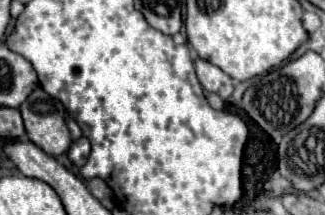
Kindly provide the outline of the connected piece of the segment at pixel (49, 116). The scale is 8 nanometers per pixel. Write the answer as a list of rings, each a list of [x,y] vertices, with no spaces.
[[[37,87],[23,101],[19,111],[23,115],[29,141],[49,155],[63,155],[69,149],[71,135],[65,125],[65,107],[59,99],[53,99]]]

